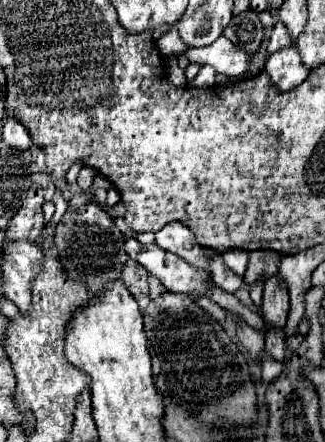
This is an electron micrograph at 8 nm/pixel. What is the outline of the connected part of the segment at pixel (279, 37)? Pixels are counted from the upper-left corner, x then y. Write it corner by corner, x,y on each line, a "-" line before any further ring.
277,21
275,27
273,27
273,33
271,33
271,39
269,39
269,43
267,43
265,53
267,53
267,55
273,55
273,53
277,53
277,51
281,51
281,49
285,49
285,47
289,47
289,45
291,45
291,39
289,39
287,29
283,27
281,21

